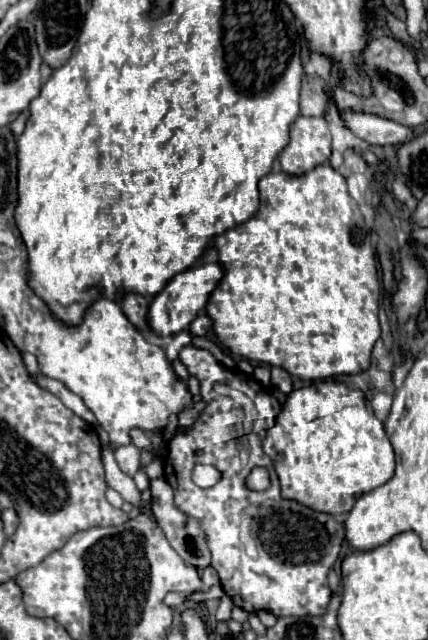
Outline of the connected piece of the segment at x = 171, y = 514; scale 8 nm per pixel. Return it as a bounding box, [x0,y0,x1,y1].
[150,478,210,568]

